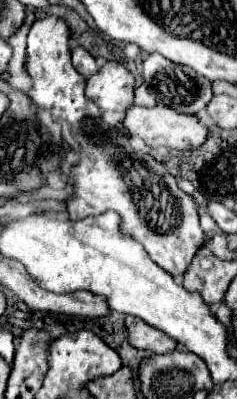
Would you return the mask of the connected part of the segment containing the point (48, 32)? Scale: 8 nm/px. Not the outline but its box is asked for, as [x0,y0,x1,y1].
[28,17,202,277]

